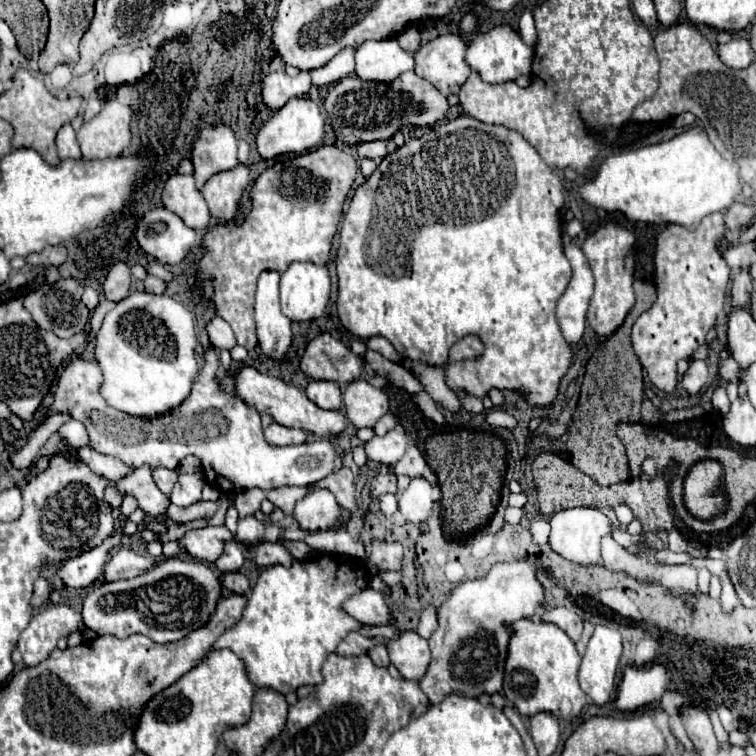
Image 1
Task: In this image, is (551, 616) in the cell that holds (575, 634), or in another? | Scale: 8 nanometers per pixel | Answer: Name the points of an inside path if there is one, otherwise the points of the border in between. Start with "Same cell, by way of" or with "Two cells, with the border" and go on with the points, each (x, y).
Same cell, by way of (571, 628)

